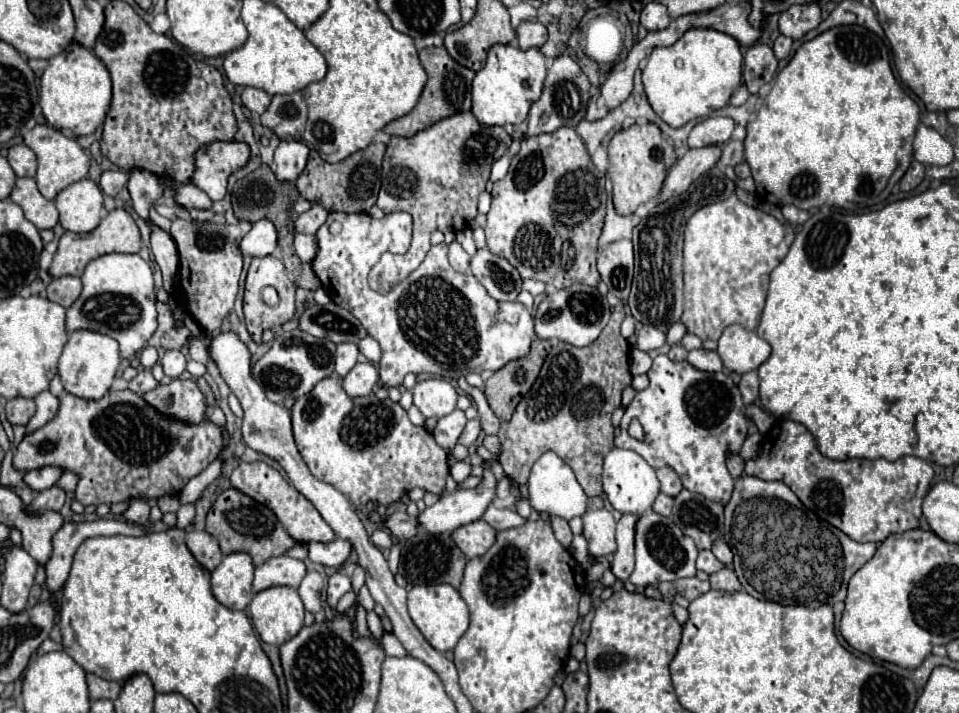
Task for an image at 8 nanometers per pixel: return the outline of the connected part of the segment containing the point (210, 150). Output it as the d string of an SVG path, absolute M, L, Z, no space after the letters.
M214 141L196 153L196 173L192 175L192 183L212 201L220 201L226 195L228 175L242 169L248 155L250 153L244 143Z

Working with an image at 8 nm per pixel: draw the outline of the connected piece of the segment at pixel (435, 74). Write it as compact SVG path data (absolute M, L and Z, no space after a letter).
M428 47L428 49L422 49L420 51L420 61L422 61L422 67L428 73L428 83L426 83L426 87L422 91L422 97L420 97L420 101L416 103L416 107L408 115L404 115L404 117L388 123L382 129L388 135L412 137L418 131L434 125L436 121L440 121L444 117L450 117L450 115L462 113L462 111L470 111L470 87L472 87L472 79L474 79L476 73L470 71L470 69L466 69L466 67L462 67L462 65L458 65L446 53L444 47Z

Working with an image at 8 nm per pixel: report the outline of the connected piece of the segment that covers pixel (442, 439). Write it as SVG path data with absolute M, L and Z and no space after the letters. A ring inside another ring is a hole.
M454 409L450 415L438 419L438 425L434 429L434 439L438 445L442 445L446 451L452 451L464 425L466 425L466 415L460 409Z

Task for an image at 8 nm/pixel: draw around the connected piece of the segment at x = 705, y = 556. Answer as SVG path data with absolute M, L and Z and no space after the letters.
M700 551L698 561L696 561L696 567L700 571L712 575L714 571L720 571L722 569L722 563L718 563L718 559L714 559L714 553L712 551Z

